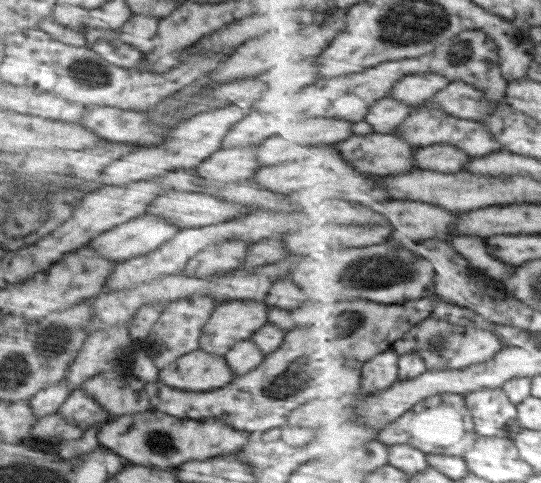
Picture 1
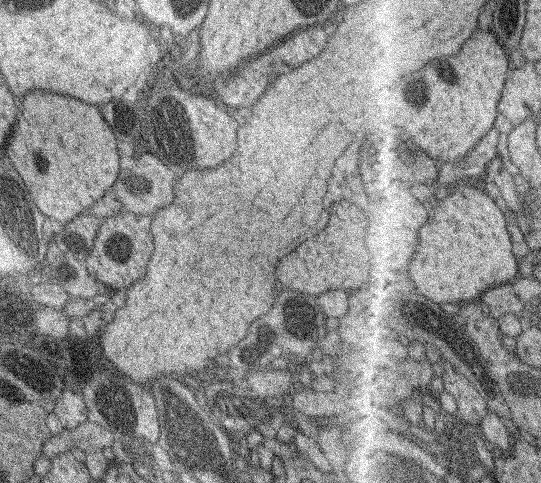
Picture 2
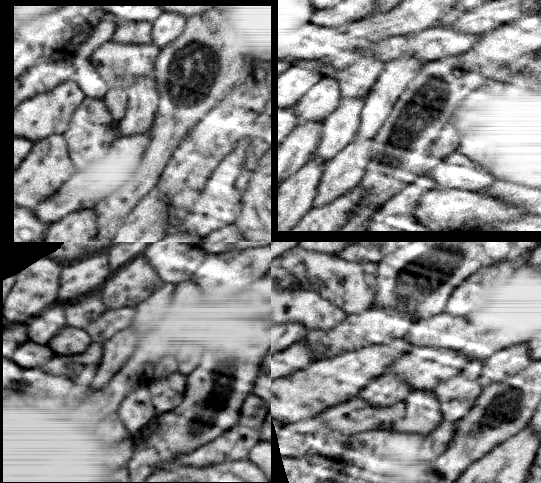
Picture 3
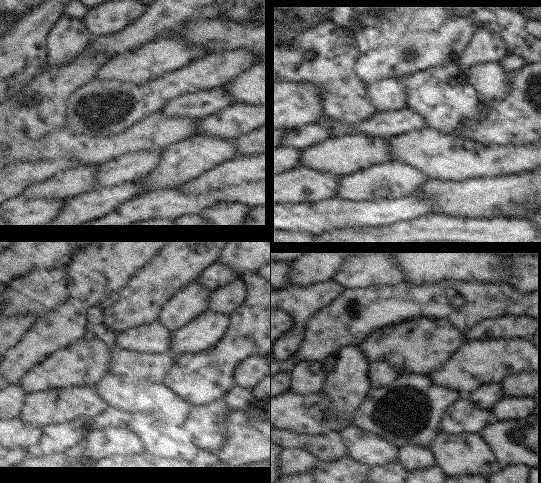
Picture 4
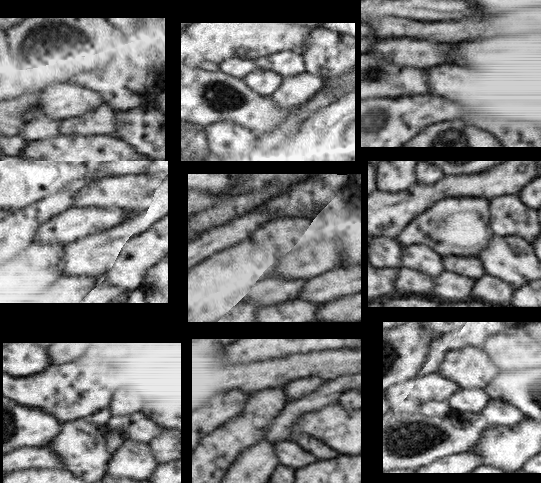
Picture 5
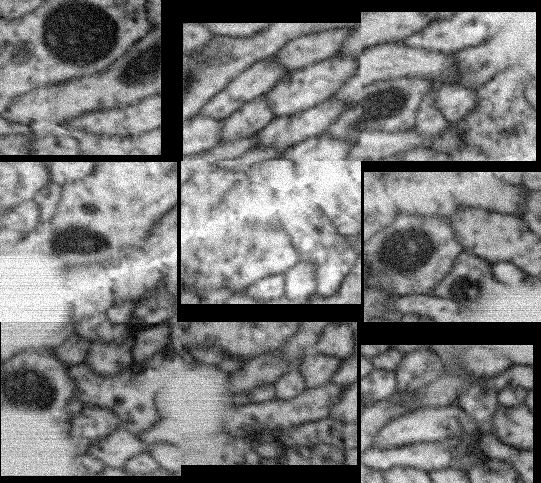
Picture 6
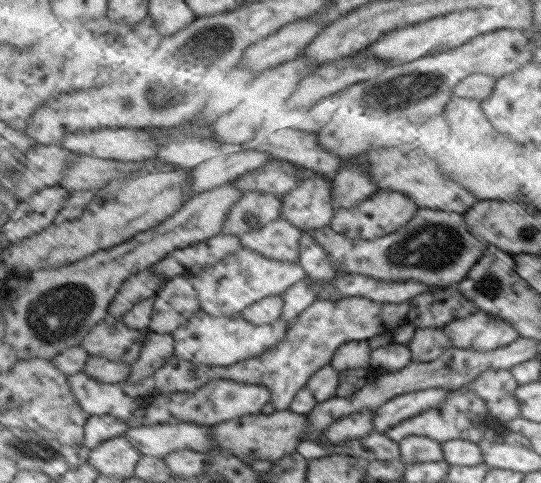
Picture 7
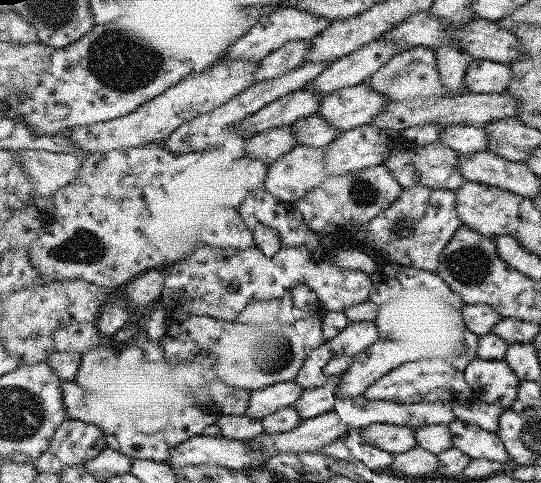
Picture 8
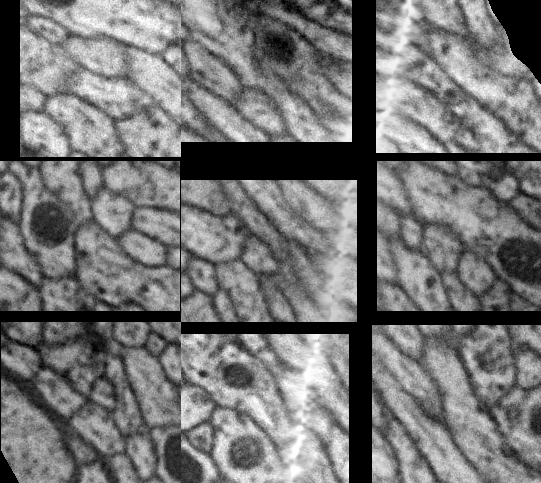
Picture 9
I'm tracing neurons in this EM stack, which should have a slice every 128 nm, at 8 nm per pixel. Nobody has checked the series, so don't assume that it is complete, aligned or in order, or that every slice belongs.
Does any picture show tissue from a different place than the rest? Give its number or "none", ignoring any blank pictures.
2

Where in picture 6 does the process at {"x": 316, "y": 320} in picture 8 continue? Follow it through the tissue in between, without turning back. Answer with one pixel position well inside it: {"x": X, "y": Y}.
{"x": 339, "y": 341}

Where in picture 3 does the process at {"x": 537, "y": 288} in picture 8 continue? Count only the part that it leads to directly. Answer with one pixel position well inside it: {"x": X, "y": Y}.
{"x": 349, "y": 287}

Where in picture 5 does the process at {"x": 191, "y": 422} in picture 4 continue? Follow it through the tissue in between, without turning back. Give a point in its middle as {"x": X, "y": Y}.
{"x": 86, "y": 447}

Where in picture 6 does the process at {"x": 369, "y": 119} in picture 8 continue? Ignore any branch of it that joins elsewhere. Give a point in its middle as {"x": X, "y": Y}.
{"x": 321, "y": 156}

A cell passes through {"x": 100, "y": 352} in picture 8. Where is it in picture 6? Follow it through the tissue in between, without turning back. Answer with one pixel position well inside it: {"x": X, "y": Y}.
{"x": 108, "y": 358}

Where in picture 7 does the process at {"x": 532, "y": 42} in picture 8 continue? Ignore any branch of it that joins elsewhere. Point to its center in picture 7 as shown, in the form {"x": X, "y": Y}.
{"x": 534, "y": 105}

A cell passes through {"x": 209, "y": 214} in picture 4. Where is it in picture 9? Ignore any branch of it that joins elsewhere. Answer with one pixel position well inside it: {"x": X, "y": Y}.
{"x": 261, "y": 259}

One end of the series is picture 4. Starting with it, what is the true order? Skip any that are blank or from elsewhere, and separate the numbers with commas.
4, 9, 5, 1, 3, 7, 6, 8

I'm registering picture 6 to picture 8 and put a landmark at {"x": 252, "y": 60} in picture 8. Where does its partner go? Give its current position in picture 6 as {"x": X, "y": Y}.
{"x": 240, "y": 99}

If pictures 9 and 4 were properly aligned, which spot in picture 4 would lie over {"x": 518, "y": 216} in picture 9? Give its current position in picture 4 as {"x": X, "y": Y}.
{"x": 372, "y": 31}

